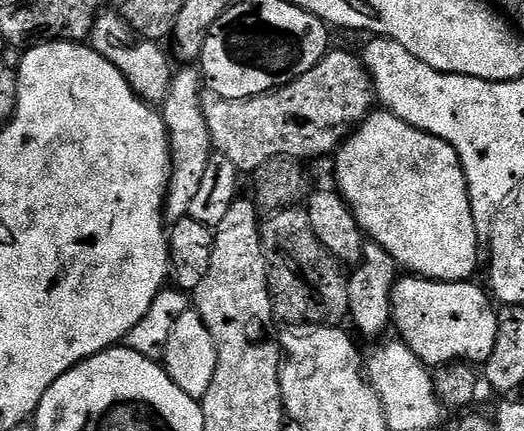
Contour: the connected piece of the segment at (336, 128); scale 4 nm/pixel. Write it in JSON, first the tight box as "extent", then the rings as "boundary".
{"extent":[202,50,375,174],"boundary":[[[335,50],[328,51],[321,62],[301,74],[301,78],[260,96],[230,100],[212,92],[202,93],[211,147],[218,155],[229,158],[240,174],[254,174],[265,162],[279,156],[330,157],[348,135],[368,119],[371,104],[375,103],[375,89],[362,59],[356,53],[354,56],[351,52]]]}

